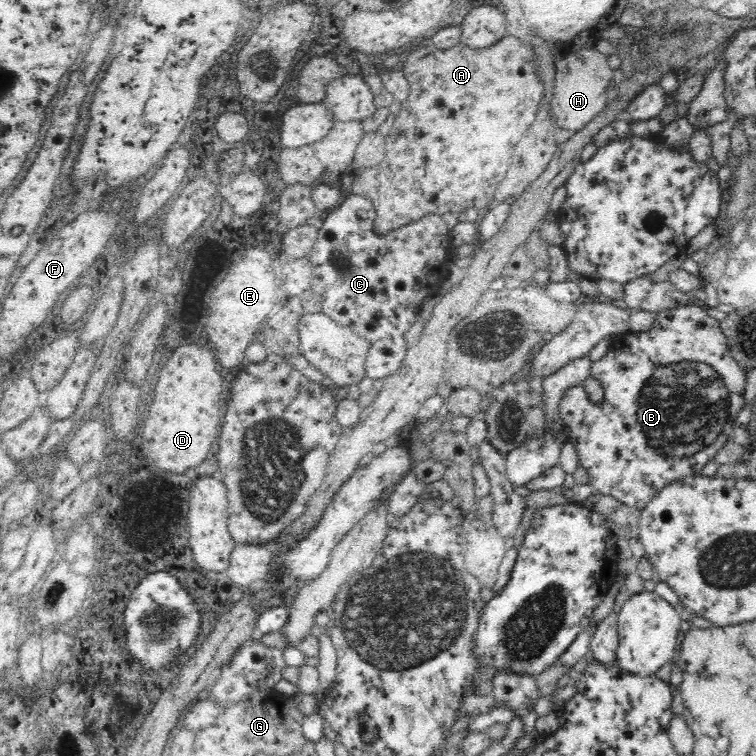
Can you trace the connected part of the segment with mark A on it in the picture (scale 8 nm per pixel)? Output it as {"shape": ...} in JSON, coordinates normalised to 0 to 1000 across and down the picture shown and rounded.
{"shape":[[[669,46],[656,58],[639,65],[624,65],[611,56],[601,60],[597,65],[581,65],[566,57],[566,63],[557,62],[540,71],[540,77],[530,86],[530,94],[534,95],[545,122],[540,127],[540,132],[532,135],[529,148],[522,153],[519,172],[505,184],[509,192],[509,208],[493,221],[474,222],[479,230],[474,228],[467,234],[467,239],[463,239],[464,257],[481,259],[492,266],[497,279],[497,307],[509,311],[516,304],[524,304],[534,296],[542,296],[542,294],[567,283],[586,284],[597,291],[606,283],[614,283],[614,278],[632,278],[635,286],[639,286],[643,279],[655,271],[651,259],[659,243],[669,233],[669,225],[677,214],[675,201],[679,201],[677,196],[685,190],[690,177],[709,159],[709,151],[712,151],[712,143],[714,143],[714,135],[717,135],[717,127],[720,127],[720,111],[717,111],[714,101],[709,98],[712,85],[709,85],[706,66],[713,66],[709,57],[694,57],[679,46]]]}

